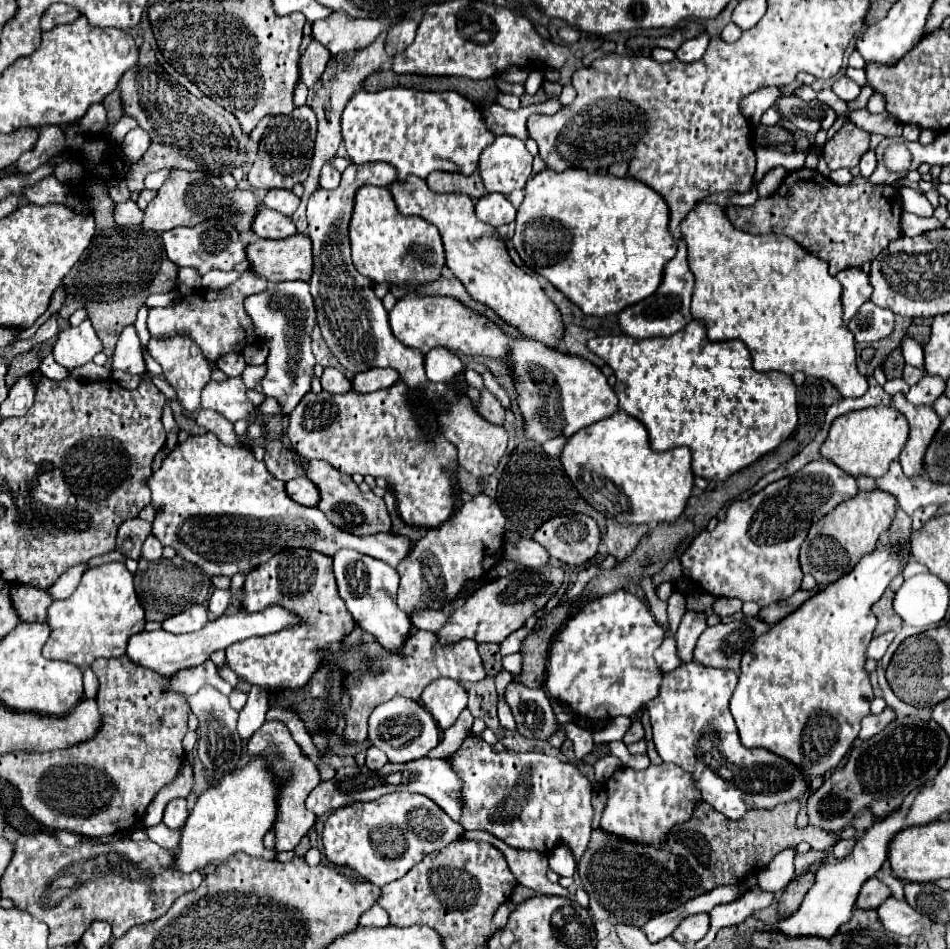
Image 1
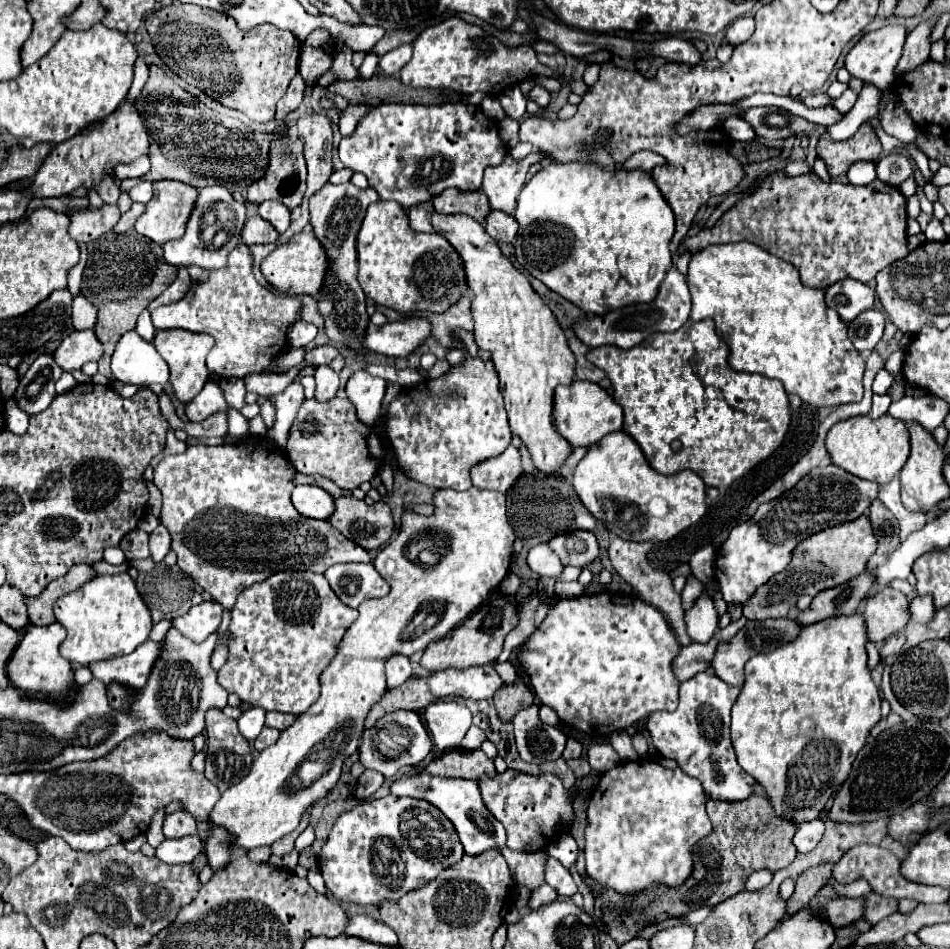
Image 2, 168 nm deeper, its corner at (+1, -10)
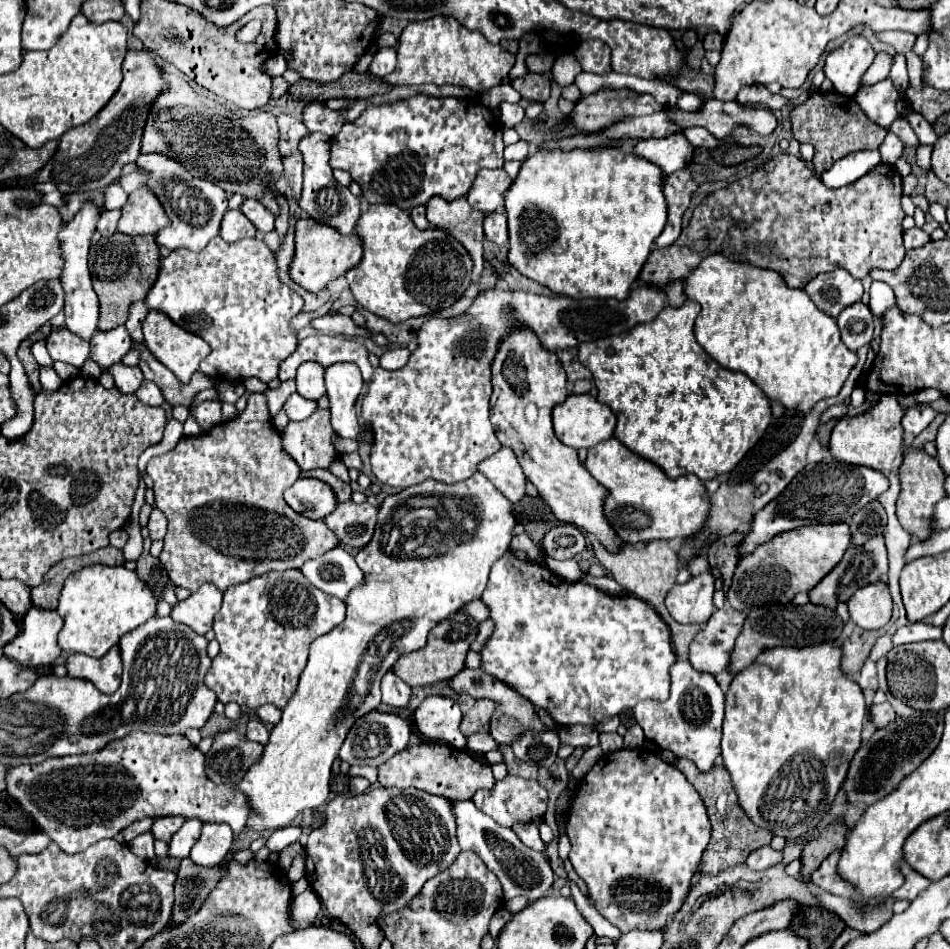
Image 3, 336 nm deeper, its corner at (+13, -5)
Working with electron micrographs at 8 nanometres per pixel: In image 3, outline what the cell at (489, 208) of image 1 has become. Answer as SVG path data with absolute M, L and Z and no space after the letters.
M491 213L485 217L485 237L497 245L505 245L509 241L507 233L507 217L505 213Z

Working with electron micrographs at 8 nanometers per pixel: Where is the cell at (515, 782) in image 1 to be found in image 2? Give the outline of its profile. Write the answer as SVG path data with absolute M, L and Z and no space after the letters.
M507 768L503 774L485 774L479 780L479 790L487 810L505 826L507 830L507 848L521 852L539 852L547 850L555 830L571 826L575 820L573 804L569 800L569 790L553 774L529 776L517 770Z

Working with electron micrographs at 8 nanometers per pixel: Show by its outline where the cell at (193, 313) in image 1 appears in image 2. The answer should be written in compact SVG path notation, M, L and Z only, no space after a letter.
M239 244L229 254L229 266L225 270L213 270L209 274L209 280L203 284L193 284L183 300L167 306L159 306L151 312L151 320L155 330L171 330L171 328L183 328L189 332L203 332L215 338L213 350L207 354L207 368L211 374L217 376L235 376L243 378L251 372L263 372L273 366L273 356L285 348L287 344L287 328L297 320L301 304L293 296L281 296L273 294L271 290L263 288L253 272L251 272L251 256L249 248L245 244Z

